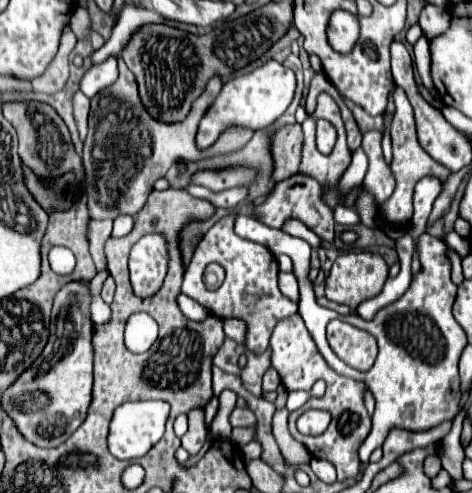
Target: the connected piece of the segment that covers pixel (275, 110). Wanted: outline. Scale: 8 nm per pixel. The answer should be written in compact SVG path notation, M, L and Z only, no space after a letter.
M269 59L267 63L259 65L247 75L229 79L227 83L223 83L219 95L215 97L215 101L211 103L211 107L205 111L203 119L199 121L199 129L195 137L197 147L199 149L211 147L221 137L221 133L227 131L229 127L247 127L253 131L267 129L269 125L275 123L279 115L285 113L285 109L293 100L295 89L296 77L293 71L285 69L275 59Z

